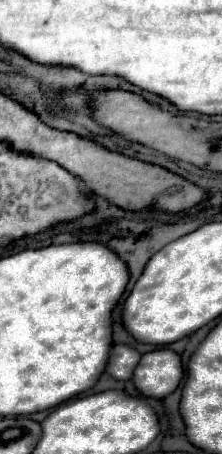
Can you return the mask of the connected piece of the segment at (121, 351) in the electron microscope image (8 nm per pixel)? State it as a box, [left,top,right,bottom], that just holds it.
[108,345,140,379]

